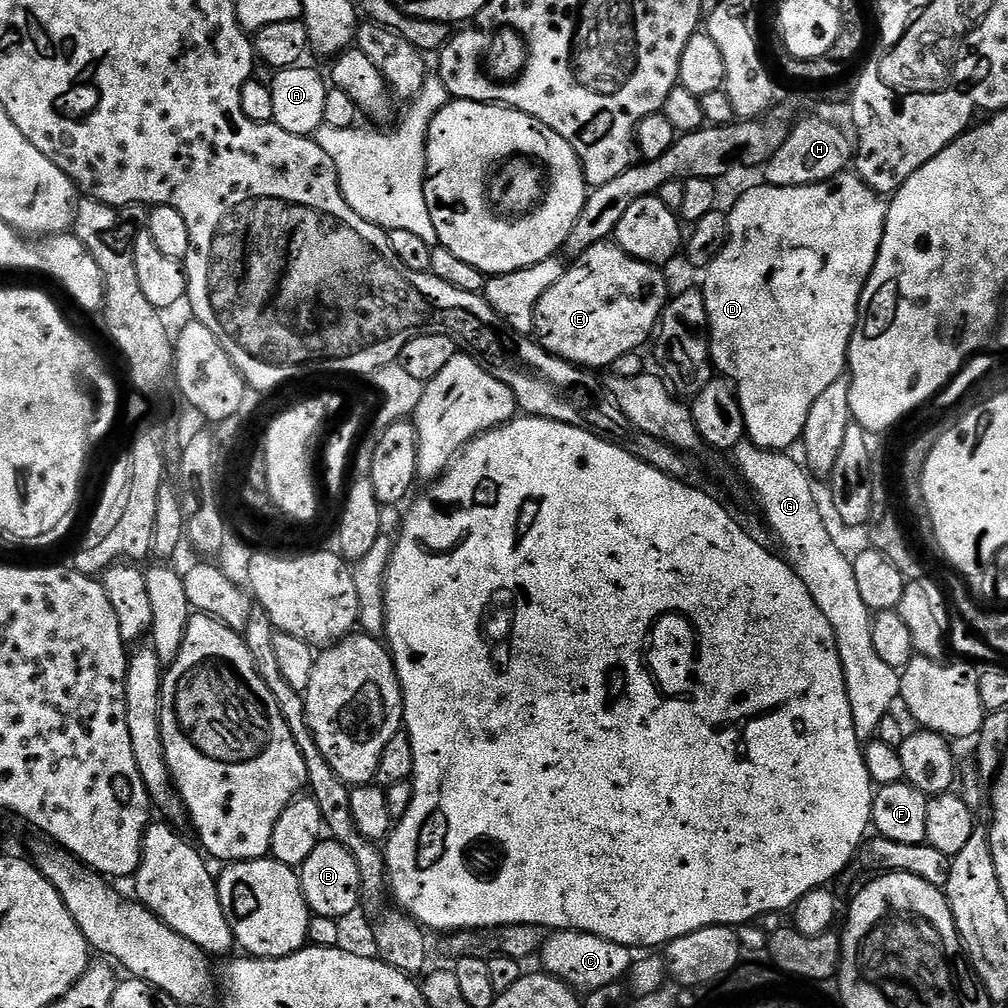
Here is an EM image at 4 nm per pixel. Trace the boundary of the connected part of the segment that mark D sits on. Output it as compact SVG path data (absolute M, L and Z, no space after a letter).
M845 170L833 180L823 180L820 184L807 184L793 188L779 188L773 184L761 183L761 188L752 188L736 200L736 205L728 212L728 241L726 246L714 258L714 262L703 273L704 301L708 311L708 330L710 347L715 371L727 378L734 385L737 400L742 406L742 418L747 439L759 448L768 448L772 452L783 452L791 449L791 444L804 435L806 418L810 415L810 406L814 406L818 394L830 386L830 382L841 379L848 366L848 347L856 324L860 320L860 299L866 282L876 265L876 259L882 246L884 223L888 217L885 201L855 171Z

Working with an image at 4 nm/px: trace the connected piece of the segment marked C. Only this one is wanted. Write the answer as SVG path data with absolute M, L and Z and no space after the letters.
M556 930L541 944L538 960L544 963L542 968L547 975L556 976L572 988L587 994L602 986L621 983L632 968L634 952L618 942L610 942L589 932Z

